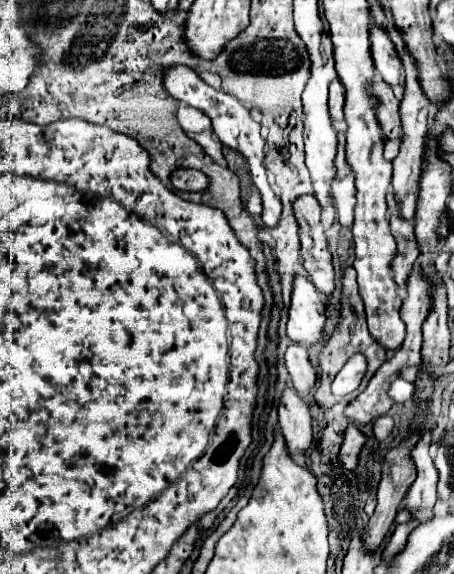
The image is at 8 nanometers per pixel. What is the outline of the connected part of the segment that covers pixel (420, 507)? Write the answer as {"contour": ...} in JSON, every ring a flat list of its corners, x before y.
{"contour":[[420,441,416,445,416,449,412,451,412,459,416,463,418,469,418,477,416,481,410,485,406,499,404,499,404,507,410,511,412,519,418,521,418,525,430,521,434,517,434,505,438,501,436,497,436,481,438,481,438,471,432,463,430,457,430,447]]}

